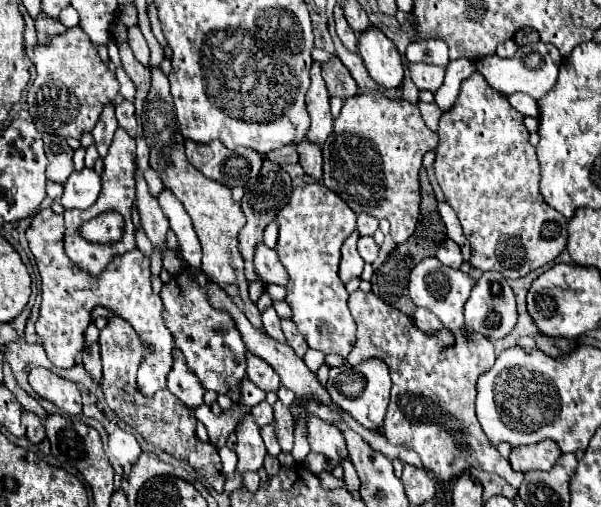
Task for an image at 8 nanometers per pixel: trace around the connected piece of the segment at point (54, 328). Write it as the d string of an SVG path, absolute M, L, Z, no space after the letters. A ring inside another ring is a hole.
M42 209L30 221L26 229L29 249L36 257L36 265L42 277L42 305L40 317L36 321L36 333L46 349L48 359L56 367L74 367L76 357L84 349L84 331L92 323L92 309L96 305L114 309L116 315L130 321L132 327L142 335L144 341L152 341L152 353L146 355L148 363L140 363L138 389L144 397L154 397L156 391L166 387L166 375L172 363L172 333L162 317L164 305L160 295L152 291L150 283L150 259L146 259L138 249L122 257L116 257L100 275L100 279L90 277L86 271L78 269L64 253L64 217L56 215L52 209Z

